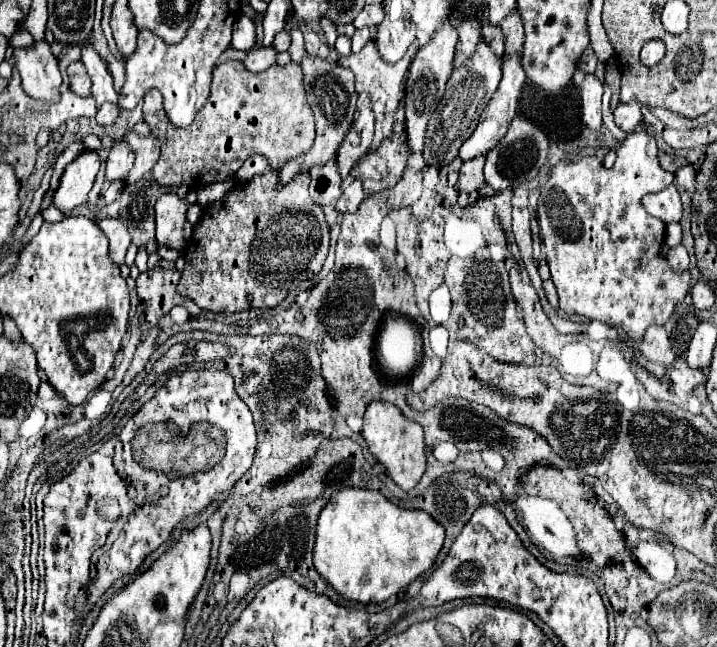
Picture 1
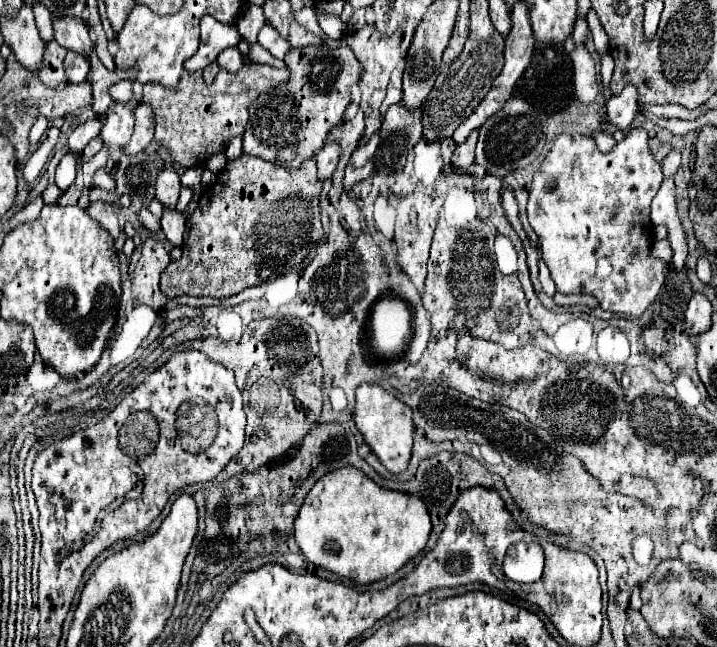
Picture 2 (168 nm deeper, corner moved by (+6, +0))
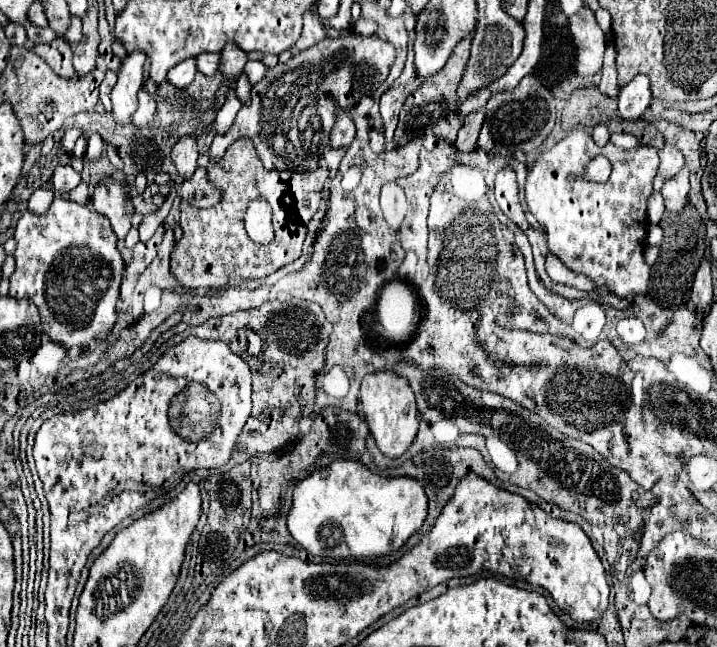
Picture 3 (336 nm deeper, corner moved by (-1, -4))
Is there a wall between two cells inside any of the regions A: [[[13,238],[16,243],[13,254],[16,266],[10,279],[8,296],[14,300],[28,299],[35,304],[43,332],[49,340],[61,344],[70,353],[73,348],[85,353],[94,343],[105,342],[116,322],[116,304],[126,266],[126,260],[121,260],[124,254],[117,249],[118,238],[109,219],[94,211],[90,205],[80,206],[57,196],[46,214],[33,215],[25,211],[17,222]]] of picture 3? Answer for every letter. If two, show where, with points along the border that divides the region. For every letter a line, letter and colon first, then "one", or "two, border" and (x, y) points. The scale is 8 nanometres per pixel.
A: one

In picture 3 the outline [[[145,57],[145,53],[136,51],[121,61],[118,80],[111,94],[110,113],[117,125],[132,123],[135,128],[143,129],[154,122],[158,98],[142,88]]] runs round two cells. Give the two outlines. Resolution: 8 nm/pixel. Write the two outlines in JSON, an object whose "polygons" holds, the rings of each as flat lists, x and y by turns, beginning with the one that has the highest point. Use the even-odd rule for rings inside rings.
{"polygons":[[[131,52,121,61,118,80,111,94,112,112,117,125,132,123,137,112,138,94,143,87,143,67,146,55,142,52]],[[141,89,138,94,138,107,132,120,132,124,135,128,143,129,150,127,154,122,156,116,156,103,158,98,150,96,145,89]]]}

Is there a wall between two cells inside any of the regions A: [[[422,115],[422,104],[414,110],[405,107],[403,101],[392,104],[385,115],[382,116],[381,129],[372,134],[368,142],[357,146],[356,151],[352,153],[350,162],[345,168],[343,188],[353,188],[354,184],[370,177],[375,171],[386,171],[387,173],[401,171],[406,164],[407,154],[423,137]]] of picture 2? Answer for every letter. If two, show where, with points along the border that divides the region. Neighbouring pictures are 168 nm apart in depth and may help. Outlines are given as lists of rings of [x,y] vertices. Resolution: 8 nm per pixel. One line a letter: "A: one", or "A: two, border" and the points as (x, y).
A: two, border (379, 131), (379, 142), (374, 153), (375, 170)

